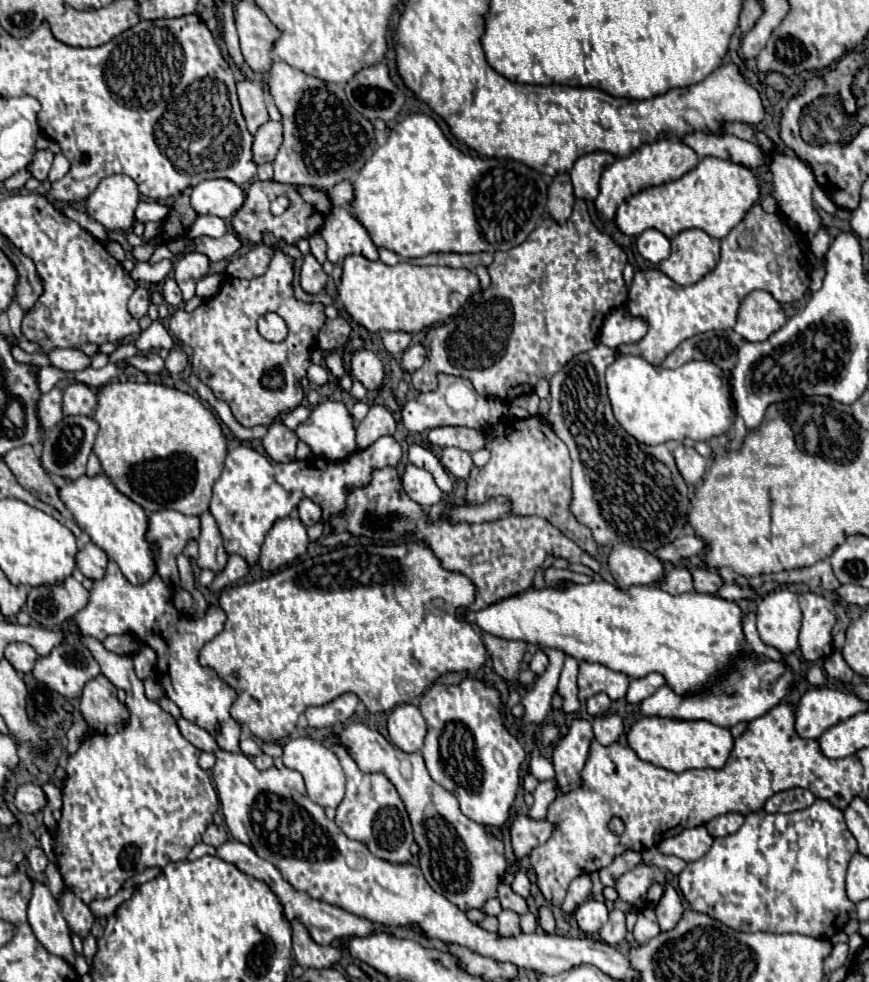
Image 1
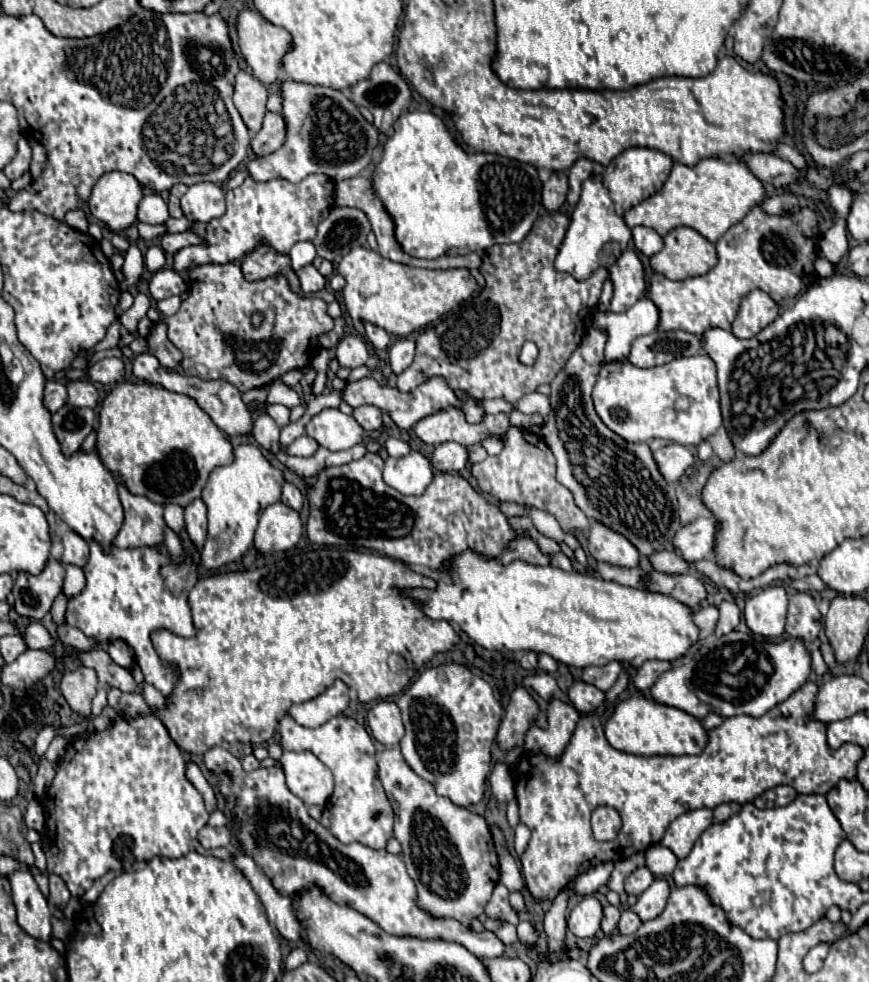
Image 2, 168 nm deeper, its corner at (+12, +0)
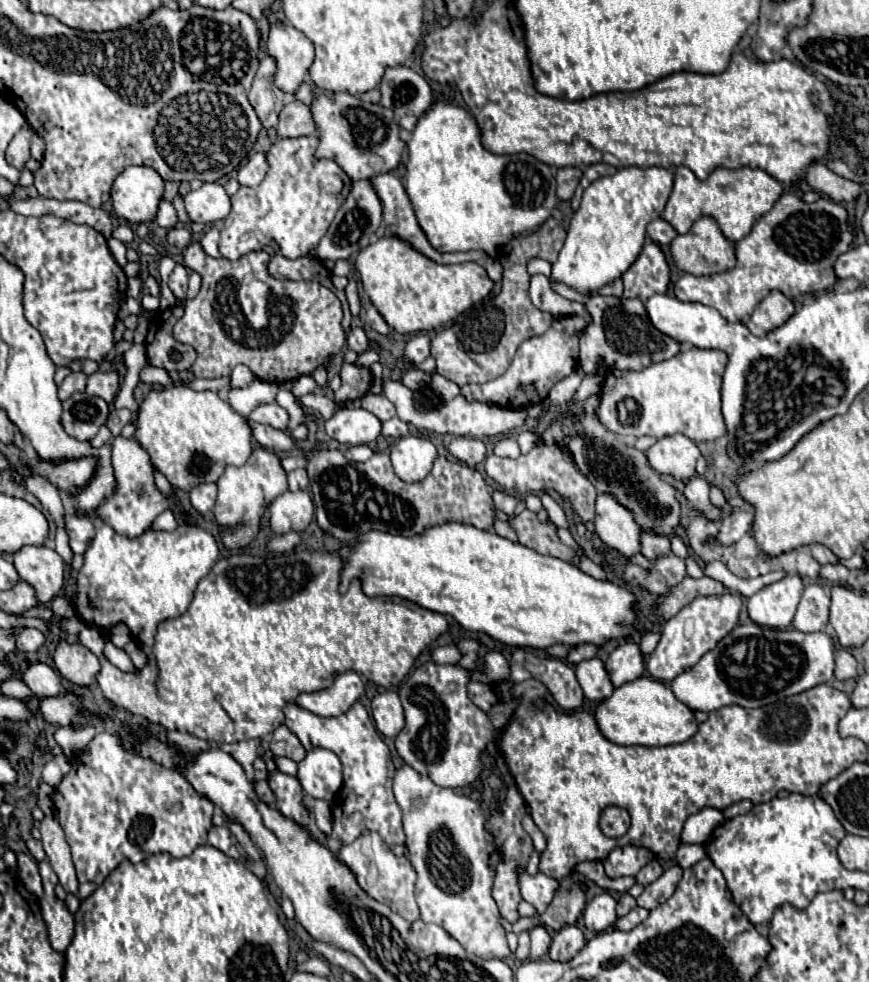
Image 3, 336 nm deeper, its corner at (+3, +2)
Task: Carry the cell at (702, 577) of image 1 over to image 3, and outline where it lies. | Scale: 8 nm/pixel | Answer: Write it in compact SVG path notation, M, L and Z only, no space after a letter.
M640 529L640 545L642 545L642 555L648 559L672 553L668 537L660 537L658 533L644 533L644 529Z

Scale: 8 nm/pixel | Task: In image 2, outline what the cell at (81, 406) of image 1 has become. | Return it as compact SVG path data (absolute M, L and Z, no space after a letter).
M67 381L67 403L73 407L95 407L99 401L97 389L91 385L91 381Z

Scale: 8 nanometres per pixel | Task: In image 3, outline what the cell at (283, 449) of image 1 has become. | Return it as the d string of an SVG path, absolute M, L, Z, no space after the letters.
M276 401L274 403L256 405L256 409L248 415L248 419L256 421L256 423L272 425L272 427L282 429L282 431L288 429L288 411L284 407L280 407Z

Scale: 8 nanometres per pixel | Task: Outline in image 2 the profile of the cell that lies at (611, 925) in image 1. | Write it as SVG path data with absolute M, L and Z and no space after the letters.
M607 905L603 909L603 921L601 921L601 933L603 935L613 935L617 931L617 923L619 923L619 909L613 905Z

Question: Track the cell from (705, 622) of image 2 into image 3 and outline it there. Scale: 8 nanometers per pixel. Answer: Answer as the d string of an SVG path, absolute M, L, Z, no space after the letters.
M732 593L696 597L684 605L662 629L662 639L648 659L648 671L654 679L672 681L700 661L704 653L714 649L736 625L742 611L742 599Z

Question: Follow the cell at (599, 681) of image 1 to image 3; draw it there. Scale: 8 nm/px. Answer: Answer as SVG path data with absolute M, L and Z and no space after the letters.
M630 641L620 643L606 657L606 669L610 673L610 679L612 679L614 687L620 687L622 683L638 679L646 671L644 655L640 651L640 645L638 643L630 643Z

